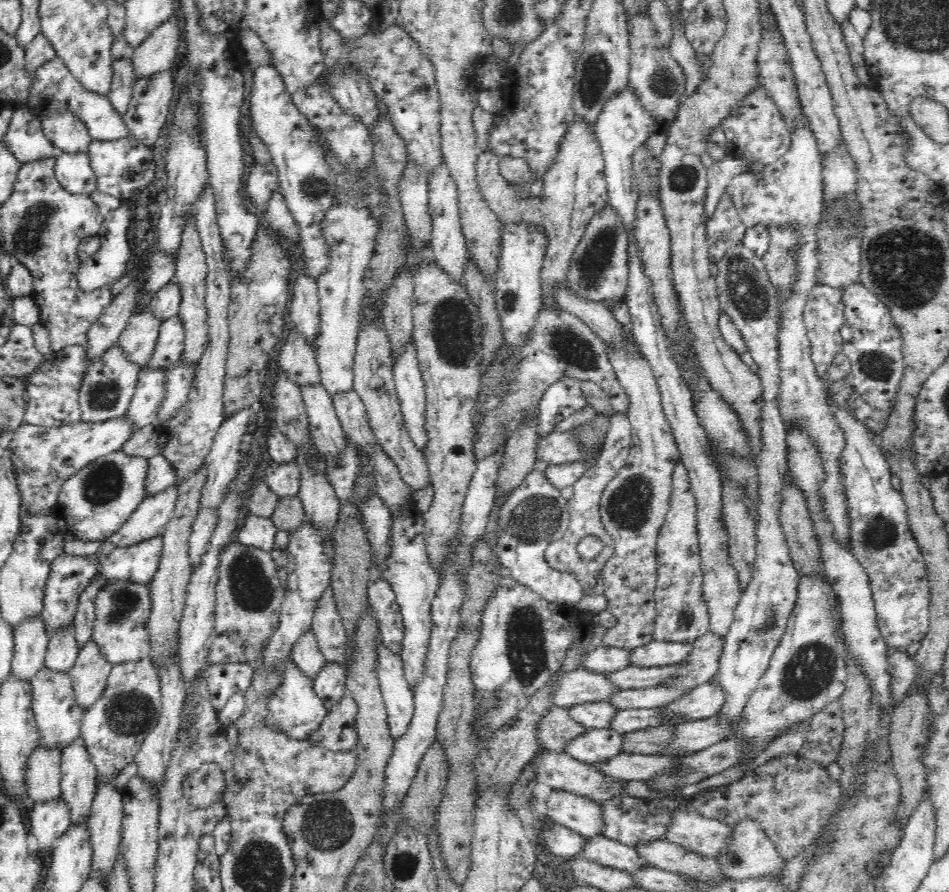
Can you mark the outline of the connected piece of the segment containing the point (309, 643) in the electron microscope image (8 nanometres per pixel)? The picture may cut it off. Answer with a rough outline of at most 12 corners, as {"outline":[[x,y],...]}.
{"outline":[[311,629],[292,648],[292,661],[312,682],[327,661]]}

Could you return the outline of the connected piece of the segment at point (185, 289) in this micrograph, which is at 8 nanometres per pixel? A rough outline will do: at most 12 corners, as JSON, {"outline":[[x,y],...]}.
{"outline":[[193,216],[182,230],[176,274],[186,363],[208,342],[208,267]]}

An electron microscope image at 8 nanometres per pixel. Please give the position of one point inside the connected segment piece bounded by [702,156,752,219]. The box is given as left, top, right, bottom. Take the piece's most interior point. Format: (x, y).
(719, 174)

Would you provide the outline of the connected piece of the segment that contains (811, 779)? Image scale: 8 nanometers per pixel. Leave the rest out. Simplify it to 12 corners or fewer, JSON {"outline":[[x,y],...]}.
{"outline":[[807,758],[770,760],[692,798],[735,825],[754,819],[796,858],[837,809],[841,788]]}

